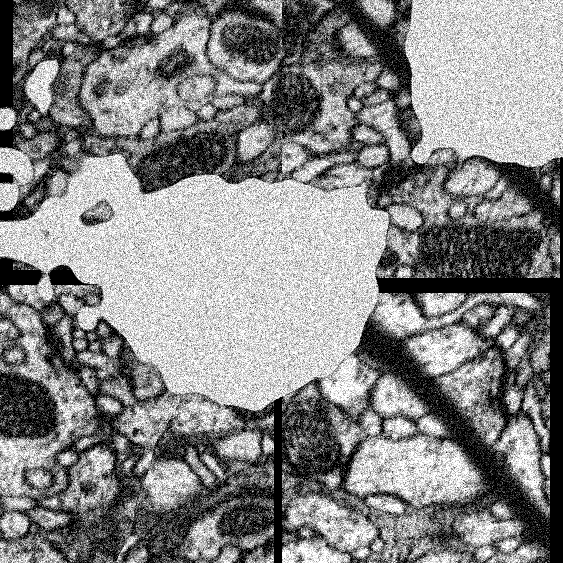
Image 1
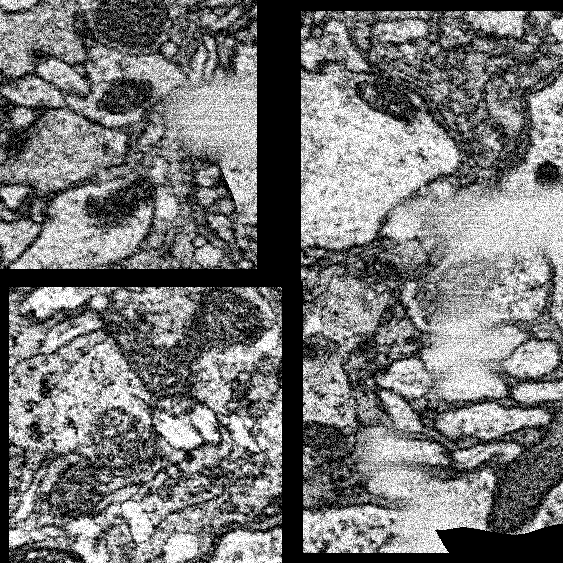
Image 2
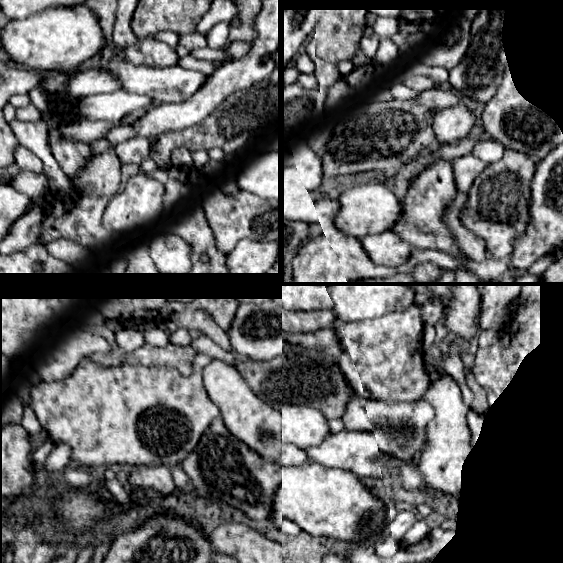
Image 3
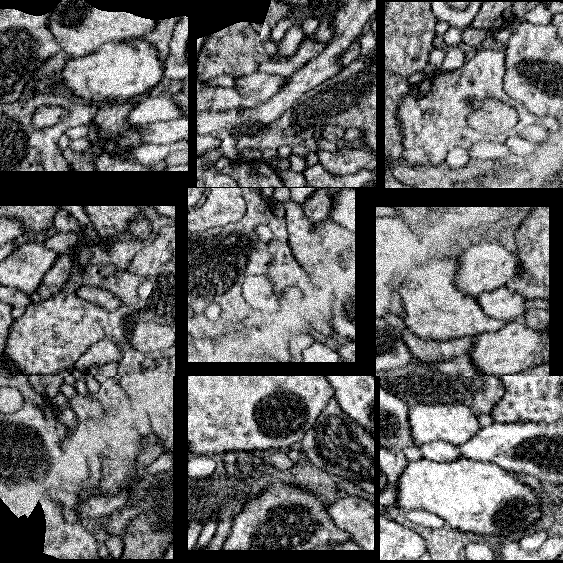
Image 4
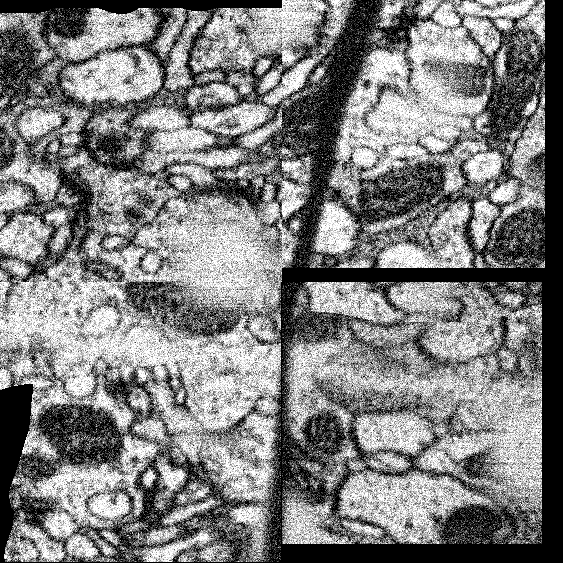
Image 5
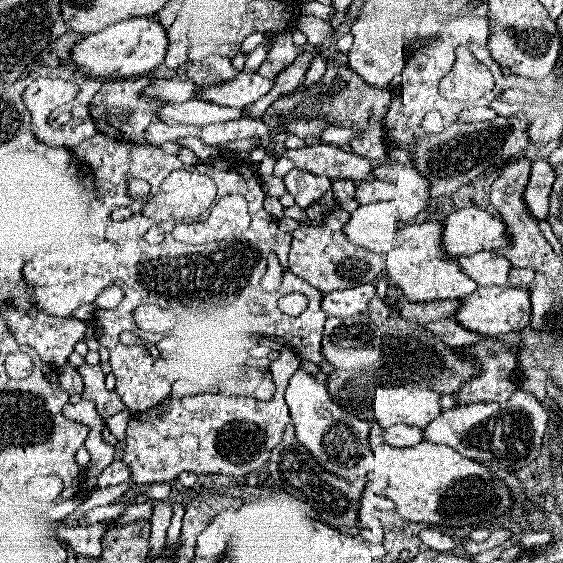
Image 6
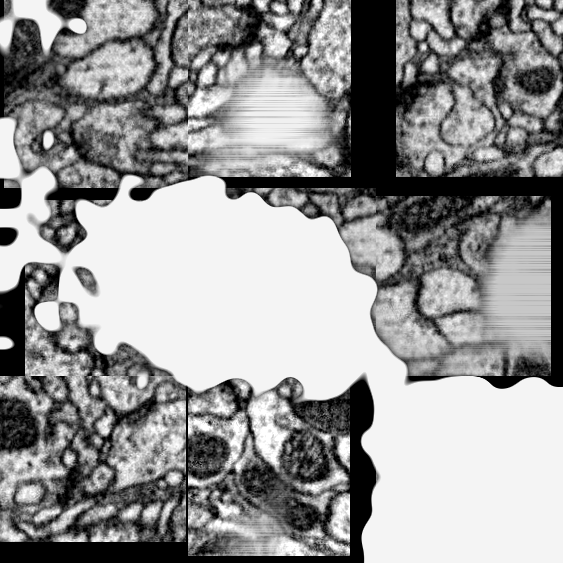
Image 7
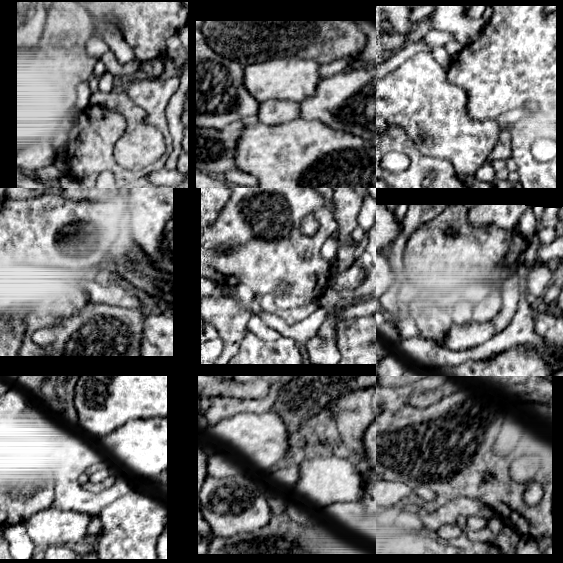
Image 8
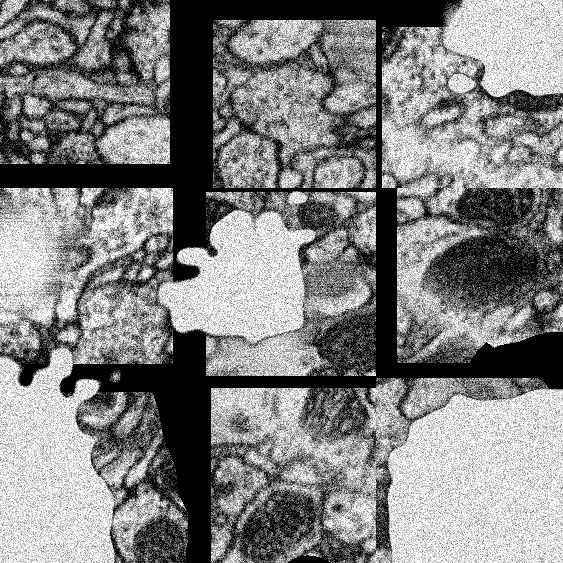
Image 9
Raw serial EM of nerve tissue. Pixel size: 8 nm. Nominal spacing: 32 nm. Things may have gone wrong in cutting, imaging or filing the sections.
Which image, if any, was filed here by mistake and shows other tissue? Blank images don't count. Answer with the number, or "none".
2

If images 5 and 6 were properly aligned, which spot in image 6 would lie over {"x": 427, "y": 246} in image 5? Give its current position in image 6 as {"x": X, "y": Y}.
{"x": 489, "y": 210}

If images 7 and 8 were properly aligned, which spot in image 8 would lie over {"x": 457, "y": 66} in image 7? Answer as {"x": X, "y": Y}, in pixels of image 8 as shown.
{"x": 132, "y": 87}

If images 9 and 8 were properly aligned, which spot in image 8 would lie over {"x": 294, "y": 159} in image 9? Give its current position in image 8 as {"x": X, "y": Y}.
{"x": 381, "y": 369}

